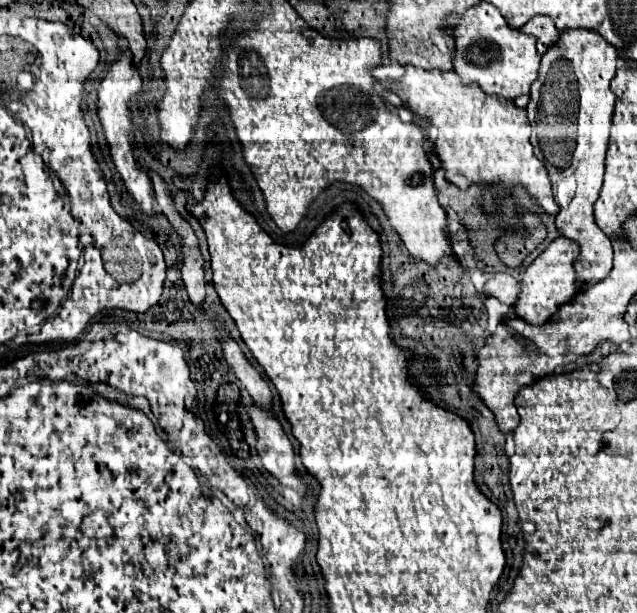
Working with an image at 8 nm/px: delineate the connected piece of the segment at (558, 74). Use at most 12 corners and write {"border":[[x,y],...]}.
{"border":[[560,33],[526,111],[540,145],[556,229],[580,245],[576,285],[612,271],[596,225],[618,51]]}

